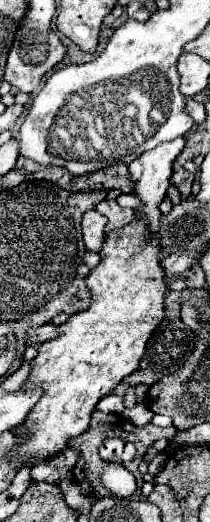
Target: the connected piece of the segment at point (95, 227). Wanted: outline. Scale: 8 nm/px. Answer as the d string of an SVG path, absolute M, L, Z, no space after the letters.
M93 209L93 211L87 211L83 215L83 223L81 225L83 225L83 241L85 241L87 251L97 253L101 249L101 245L103 245L103 239L105 239L107 217Z

